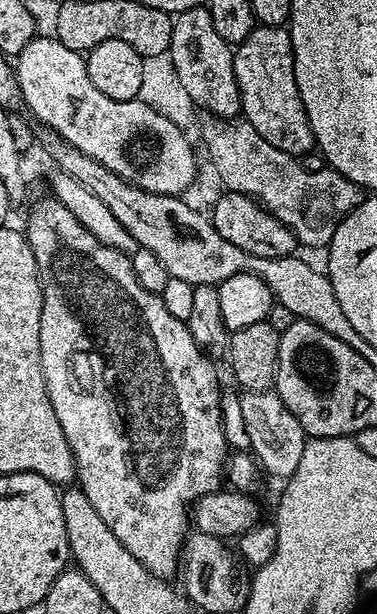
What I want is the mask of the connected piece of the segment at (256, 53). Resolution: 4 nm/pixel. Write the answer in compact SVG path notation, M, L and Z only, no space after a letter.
M257 26L254 27L253 33L247 37L241 44L236 45L233 54L233 65L235 66L235 78L239 86L239 94L241 95L241 110L244 119L251 122L251 126L255 126L255 130L259 130L259 134L263 134L263 138L267 138L267 142L271 142L271 146L275 146L275 150L283 150L288 156L304 158L308 152L314 151L315 141L313 131L311 130L311 122L307 118L307 110L301 101L299 94L299 86L295 82L295 62L293 61L293 47L291 46L291 38L289 37L289 29L285 26Z

